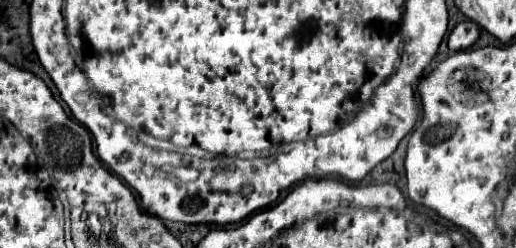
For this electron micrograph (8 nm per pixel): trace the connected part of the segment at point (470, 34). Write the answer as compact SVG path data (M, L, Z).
M472 21L458 23L448 35L448 47L452 51L464 51L476 43L478 35L480 35L480 31L478 31L476 23L472 23Z

